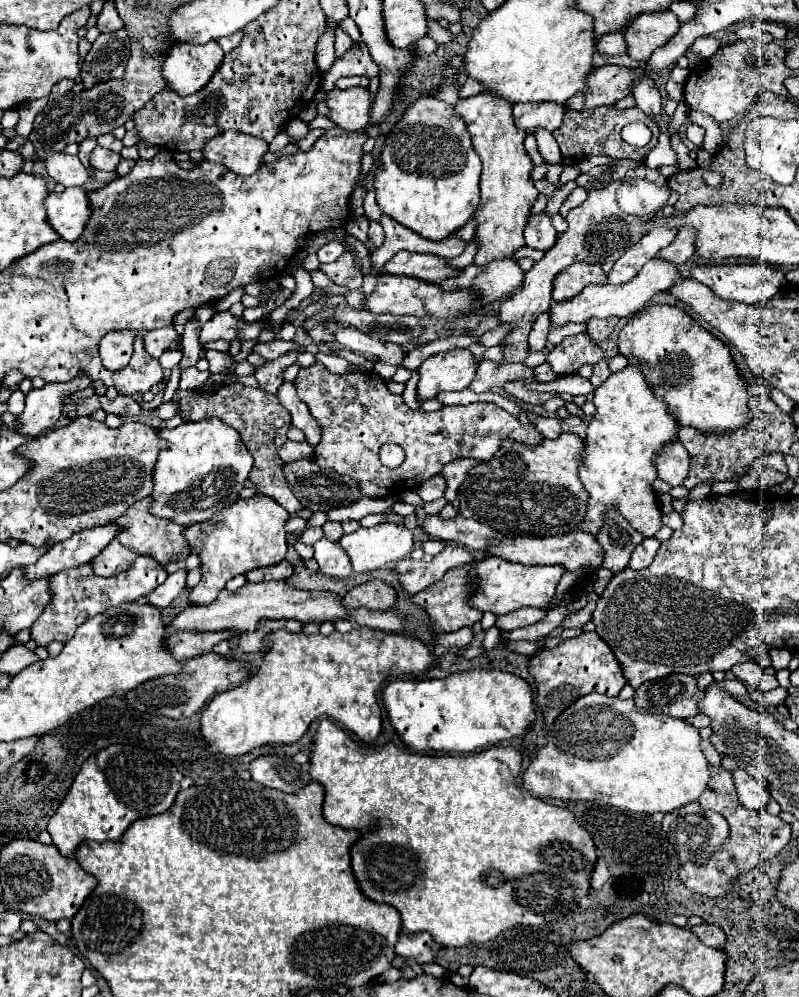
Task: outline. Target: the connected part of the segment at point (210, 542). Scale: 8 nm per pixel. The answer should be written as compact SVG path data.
M256 494L250 500L238 500L234 506L218 510L208 522L188 526L184 536L188 542L192 542L192 550L202 558L202 580L190 590L190 602L210 604L224 588L224 584L234 576L284 560L288 550L284 524L288 518L290 514L270 496Z

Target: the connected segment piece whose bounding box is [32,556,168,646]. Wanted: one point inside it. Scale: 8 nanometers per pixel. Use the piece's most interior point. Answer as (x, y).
(79, 594)

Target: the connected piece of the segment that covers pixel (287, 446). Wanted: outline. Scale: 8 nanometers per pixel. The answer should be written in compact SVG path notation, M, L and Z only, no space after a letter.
M286 440L282 448L278 448L278 456L282 462L290 464L302 458L314 458L314 448L308 446L308 442L290 442Z

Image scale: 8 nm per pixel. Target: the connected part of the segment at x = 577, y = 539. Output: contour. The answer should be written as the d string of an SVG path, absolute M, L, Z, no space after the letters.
M570 532L564 536L552 536L552 538L522 538L512 536L504 542L494 542L492 552L500 558L522 562L522 564L560 564L566 570L584 570L584 572L596 572L604 564L604 552L602 546L596 542L596 538L590 532Z

